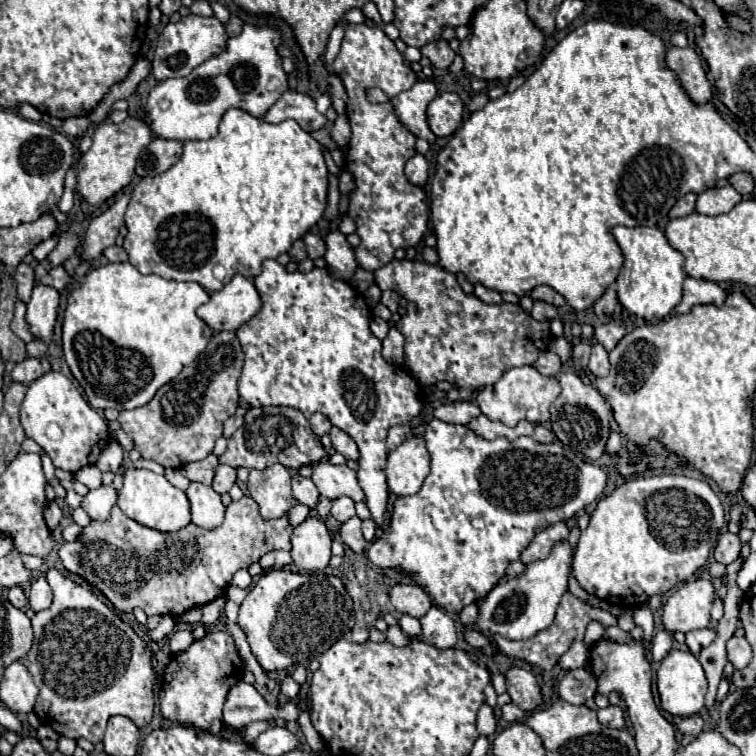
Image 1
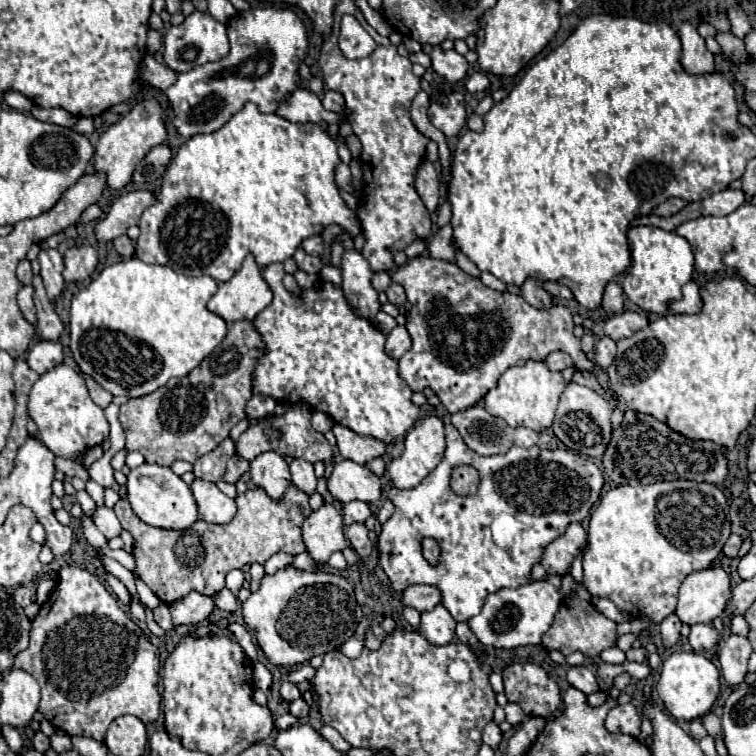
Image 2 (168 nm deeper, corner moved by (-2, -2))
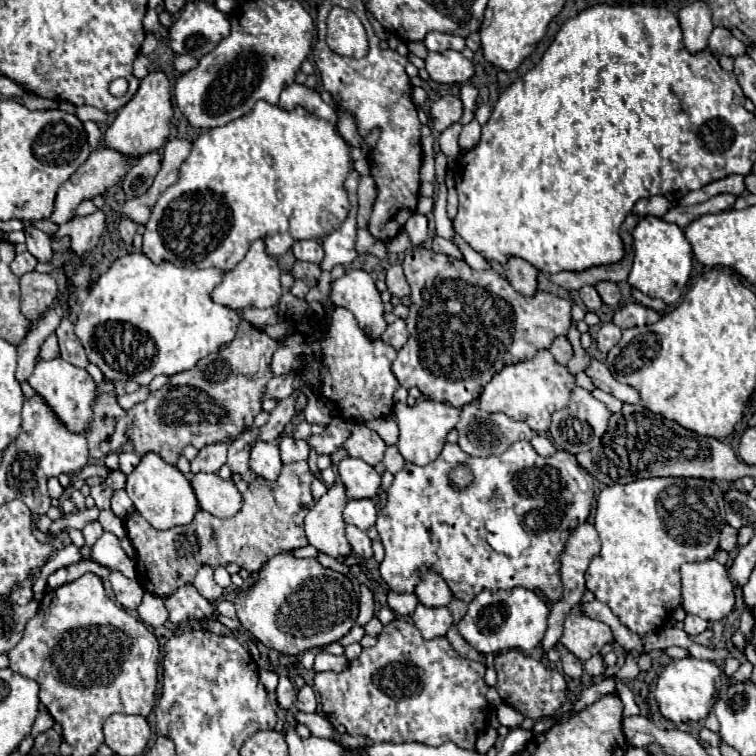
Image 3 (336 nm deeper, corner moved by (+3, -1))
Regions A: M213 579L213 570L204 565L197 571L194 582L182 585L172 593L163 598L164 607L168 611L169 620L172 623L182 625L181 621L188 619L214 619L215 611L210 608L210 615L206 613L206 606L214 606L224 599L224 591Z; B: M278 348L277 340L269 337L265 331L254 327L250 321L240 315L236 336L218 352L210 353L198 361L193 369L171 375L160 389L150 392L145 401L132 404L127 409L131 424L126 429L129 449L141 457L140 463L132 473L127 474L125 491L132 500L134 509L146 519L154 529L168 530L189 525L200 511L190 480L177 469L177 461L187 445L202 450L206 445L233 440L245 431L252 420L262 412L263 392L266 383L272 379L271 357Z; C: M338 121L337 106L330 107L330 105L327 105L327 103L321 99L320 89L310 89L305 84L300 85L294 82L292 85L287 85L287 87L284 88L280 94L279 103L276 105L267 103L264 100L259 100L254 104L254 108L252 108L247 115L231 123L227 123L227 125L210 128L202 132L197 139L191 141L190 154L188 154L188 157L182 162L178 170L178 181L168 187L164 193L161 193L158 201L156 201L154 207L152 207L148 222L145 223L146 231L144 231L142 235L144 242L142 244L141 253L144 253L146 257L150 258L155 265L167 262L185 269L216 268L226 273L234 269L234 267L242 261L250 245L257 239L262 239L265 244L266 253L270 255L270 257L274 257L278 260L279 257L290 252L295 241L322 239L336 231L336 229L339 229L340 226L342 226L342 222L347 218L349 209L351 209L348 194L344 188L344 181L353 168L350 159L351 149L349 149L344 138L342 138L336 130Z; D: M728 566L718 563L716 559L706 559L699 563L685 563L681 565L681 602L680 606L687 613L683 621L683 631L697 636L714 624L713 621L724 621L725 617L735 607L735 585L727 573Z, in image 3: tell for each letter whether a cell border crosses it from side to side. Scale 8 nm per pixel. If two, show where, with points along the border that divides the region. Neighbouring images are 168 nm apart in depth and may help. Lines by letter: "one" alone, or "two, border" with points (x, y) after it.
A: two, border (193, 583), (193, 586), (209, 603)
B: two, border (141, 457), (146, 452), (155, 452), (165, 462), (174, 466)
C: two, border (277, 104), (287, 110), (301, 106), (317, 118), (327, 120), (335, 128)
D: two, border (687, 615), (696, 614), (711, 623)

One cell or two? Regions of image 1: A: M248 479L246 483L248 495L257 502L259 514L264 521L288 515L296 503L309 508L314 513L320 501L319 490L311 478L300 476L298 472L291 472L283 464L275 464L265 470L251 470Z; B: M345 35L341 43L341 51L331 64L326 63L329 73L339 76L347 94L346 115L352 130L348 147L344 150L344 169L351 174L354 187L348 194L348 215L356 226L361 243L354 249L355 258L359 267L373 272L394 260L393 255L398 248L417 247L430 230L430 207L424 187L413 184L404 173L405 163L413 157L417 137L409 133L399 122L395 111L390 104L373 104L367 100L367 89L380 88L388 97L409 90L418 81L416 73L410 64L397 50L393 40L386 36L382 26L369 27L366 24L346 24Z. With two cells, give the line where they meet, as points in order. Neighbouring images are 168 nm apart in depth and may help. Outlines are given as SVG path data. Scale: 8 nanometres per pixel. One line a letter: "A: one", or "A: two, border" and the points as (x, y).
A: two, border (293, 473), (291, 475), (291, 492), (296, 502)
B: one

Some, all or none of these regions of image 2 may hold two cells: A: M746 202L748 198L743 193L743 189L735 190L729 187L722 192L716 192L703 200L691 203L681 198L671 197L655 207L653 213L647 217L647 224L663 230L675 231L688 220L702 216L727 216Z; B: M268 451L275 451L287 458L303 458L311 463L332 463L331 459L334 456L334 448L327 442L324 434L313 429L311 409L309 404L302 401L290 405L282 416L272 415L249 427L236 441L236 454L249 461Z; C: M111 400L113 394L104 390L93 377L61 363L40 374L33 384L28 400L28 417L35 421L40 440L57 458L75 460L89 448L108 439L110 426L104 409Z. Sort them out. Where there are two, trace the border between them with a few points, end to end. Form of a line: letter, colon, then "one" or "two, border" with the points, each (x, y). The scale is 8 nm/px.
A: two, border (687, 204), (671, 215), (661, 216), (653, 213)
B: one
C: two, border (80, 373), (90, 397), (103, 409)

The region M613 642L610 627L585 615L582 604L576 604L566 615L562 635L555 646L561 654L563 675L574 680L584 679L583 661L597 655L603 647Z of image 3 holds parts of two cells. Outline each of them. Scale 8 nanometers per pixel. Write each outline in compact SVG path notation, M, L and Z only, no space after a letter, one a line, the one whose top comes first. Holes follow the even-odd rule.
M576 604L566 615L559 643L580 661L587 661L613 642L614 636L610 627L585 615L582 604Z
M559 642L555 646L561 654L561 671L563 675L571 677L571 679L584 679L585 671L583 670L583 661L580 661L573 653L565 649Z

